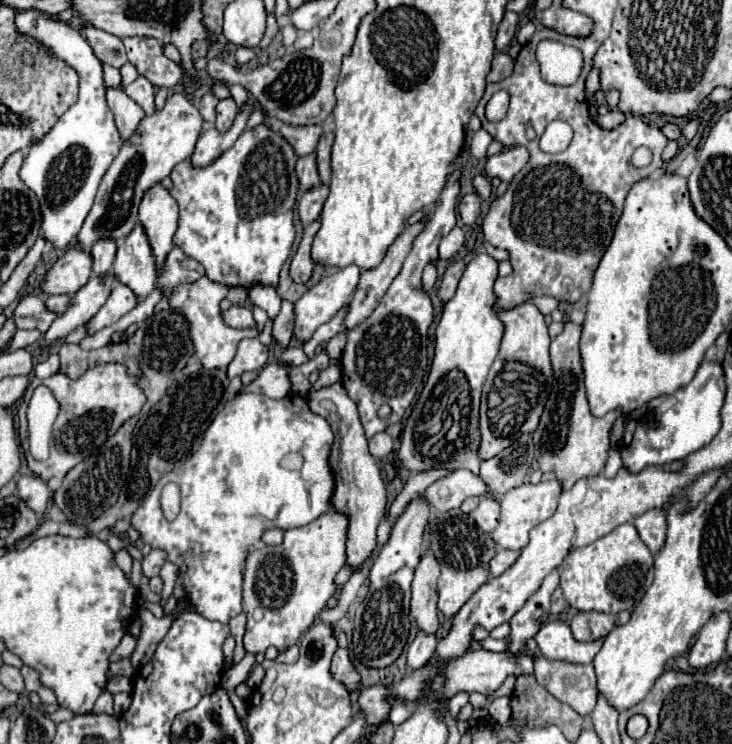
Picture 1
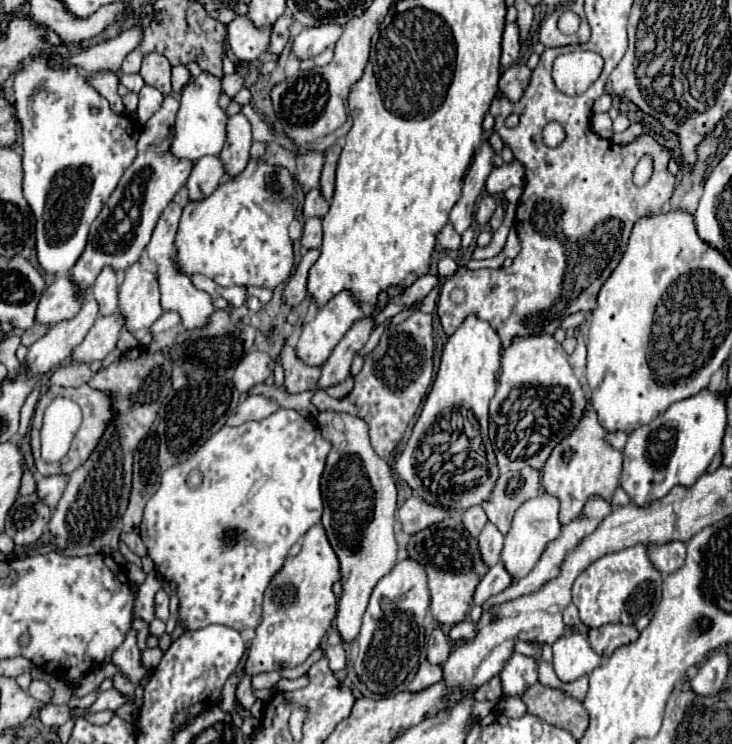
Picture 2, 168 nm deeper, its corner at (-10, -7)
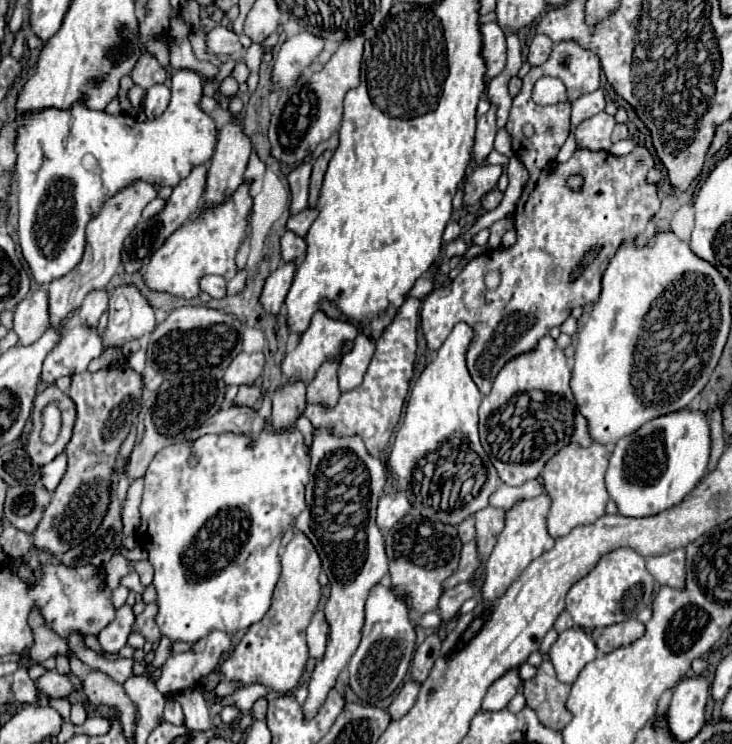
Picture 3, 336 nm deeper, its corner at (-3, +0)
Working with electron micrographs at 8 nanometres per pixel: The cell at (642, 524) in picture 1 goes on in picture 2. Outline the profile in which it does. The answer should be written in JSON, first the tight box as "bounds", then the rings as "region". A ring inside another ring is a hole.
{"bounds":[648,540,686,574],"region":[[[678,540],[666,542],[666,544],[650,544],[648,546],[648,556],[650,556],[652,564],[662,574],[670,574],[670,572],[678,570],[684,564],[686,546],[682,542],[678,542]]]}

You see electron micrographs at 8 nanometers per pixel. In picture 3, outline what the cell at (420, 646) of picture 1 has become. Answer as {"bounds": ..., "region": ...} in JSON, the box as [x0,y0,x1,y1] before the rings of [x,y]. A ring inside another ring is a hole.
{"bounds":[387,681,419,719],"region":[[[407,681],[399,695],[393,699],[393,703],[389,705],[387,713],[391,715],[391,719],[401,719],[403,715],[407,715],[407,711],[415,705],[415,699],[417,699],[417,693],[419,693],[419,683],[413,683],[413,681]]]}

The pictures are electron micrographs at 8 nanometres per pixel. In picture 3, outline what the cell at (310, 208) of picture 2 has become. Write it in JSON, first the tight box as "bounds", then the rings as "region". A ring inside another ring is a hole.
{"bounds":[287,207,317,237],"region":[[[307,207],[305,211],[301,211],[299,215],[295,215],[295,217],[291,217],[291,219],[287,221],[287,229],[293,231],[295,235],[299,235],[299,237],[305,237],[315,219],[317,219],[317,211]]]}

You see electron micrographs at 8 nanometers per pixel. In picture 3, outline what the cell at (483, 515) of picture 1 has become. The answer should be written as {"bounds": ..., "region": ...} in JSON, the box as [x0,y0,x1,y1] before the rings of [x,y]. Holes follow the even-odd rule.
{"bounds":[443,541,479,589],"region":[[[475,541],[465,543],[463,549],[461,549],[459,567],[457,567],[457,571],[449,579],[443,581],[443,589],[451,589],[451,587],[455,587],[459,583],[469,581],[471,575],[473,575],[473,571],[477,569],[477,565],[479,565],[479,559],[477,559],[477,545],[475,545]]]}

